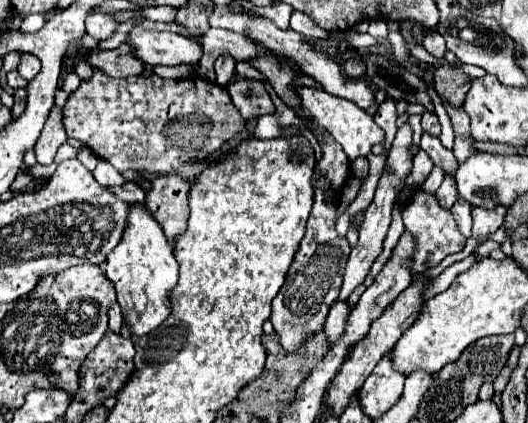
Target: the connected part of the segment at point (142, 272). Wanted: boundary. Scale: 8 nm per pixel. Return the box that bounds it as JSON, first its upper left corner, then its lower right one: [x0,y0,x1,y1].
[104,203,178,335]

